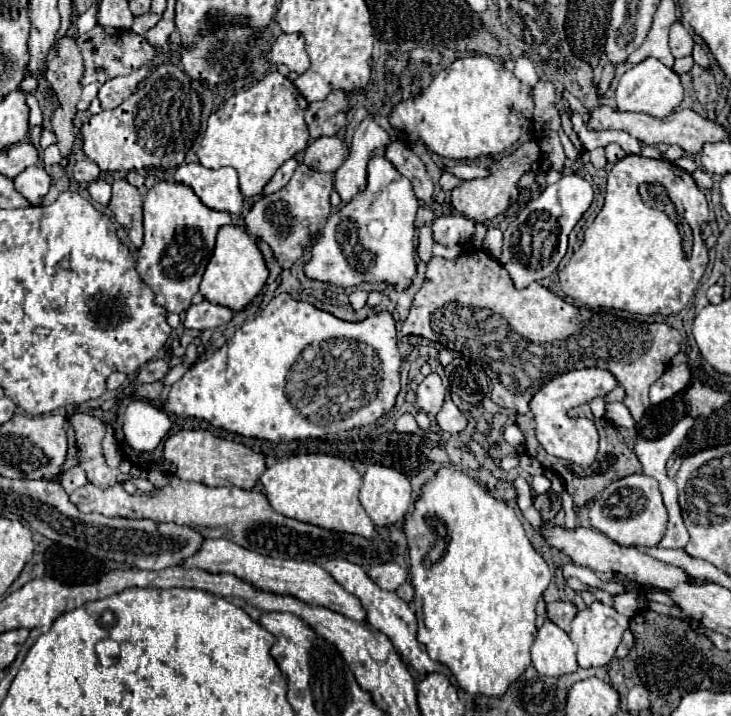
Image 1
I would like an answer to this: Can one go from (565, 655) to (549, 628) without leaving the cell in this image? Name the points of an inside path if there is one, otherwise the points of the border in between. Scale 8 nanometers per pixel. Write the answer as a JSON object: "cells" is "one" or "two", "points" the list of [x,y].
{"cells":"one","points":[[557,640]]}

